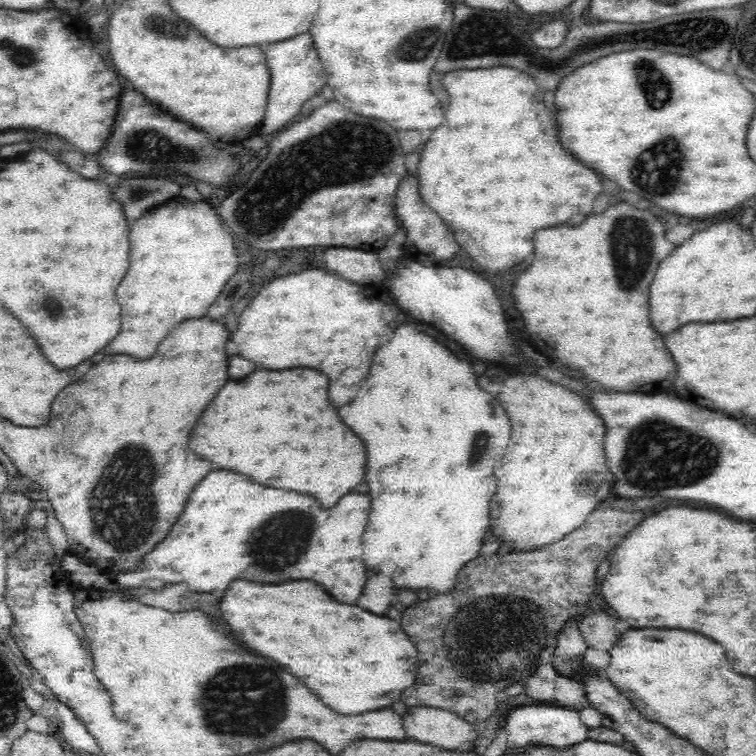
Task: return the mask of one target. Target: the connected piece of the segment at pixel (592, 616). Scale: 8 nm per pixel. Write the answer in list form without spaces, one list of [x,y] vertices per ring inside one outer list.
[[[590,611],[577,624],[585,643],[592,650],[610,650],[619,639],[614,631],[614,615],[608,611]]]

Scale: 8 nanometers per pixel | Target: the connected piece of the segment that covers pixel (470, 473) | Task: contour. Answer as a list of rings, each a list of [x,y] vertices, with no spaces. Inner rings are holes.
[[[402,322],[402,326],[398,326],[398,330],[392,332],[392,340],[388,340],[388,344],[380,346],[372,358],[372,368],[370,368],[370,378],[364,380],[360,392],[356,394],[356,398],[352,402],[348,402],[348,406],[340,408],[340,416],[342,420],[364,440],[366,450],[368,450],[368,468],[366,468],[366,482],[370,482],[370,500],[372,500],[372,512],[370,512],[370,520],[364,532],[364,560],[368,564],[368,568],[378,570],[378,564],[384,560],[390,560],[396,564],[394,570],[394,586],[398,588],[410,588],[416,591],[417,588],[425,588],[431,594],[446,594],[448,589],[455,584],[455,580],[459,577],[459,570],[468,562],[477,557],[480,550],[483,536],[489,530],[490,508],[492,497],[496,494],[497,486],[492,470],[498,464],[498,460],[504,456],[508,442],[510,442],[510,422],[508,416],[504,414],[504,410],[500,408],[500,404],[496,400],[492,400],[490,394],[486,394],[478,382],[476,382],[476,374],[472,370],[470,362],[460,360],[450,348],[446,348],[438,338],[430,336],[426,330],[422,330],[424,326],[420,322]]]

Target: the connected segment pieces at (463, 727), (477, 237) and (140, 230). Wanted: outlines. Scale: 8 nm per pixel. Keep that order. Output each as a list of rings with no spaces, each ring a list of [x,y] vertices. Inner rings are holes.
[[[412,706],[402,714],[408,738],[454,750],[468,746],[478,736],[479,726],[460,715],[436,707]]]
[[[508,66],[456,70],[444,76],[444,86],[450,94],[450,106],[446,122],[434,130],[432,140],[421,152],[417,164],[420,196],[454,232],[458,246],[478,266],[490,274],[510,272],[534,252],[532,238],[536,230],[558,226],[572,214],[590,214],[594,200],[602,194],[602,182],[594,170],[578,160],[574,162],[556,140],[550,110],[532,76]]]
[[[168,202],[136,220],[130,228],[130,270],[116,290],[122,308],[122,328],[100,354],[152,358],[156,346],[178,322],[202,316],[216,300],[224,282],[238,266],[234,242],[237,240],[232,240],[224,230],[220,216],[204,202]]]

